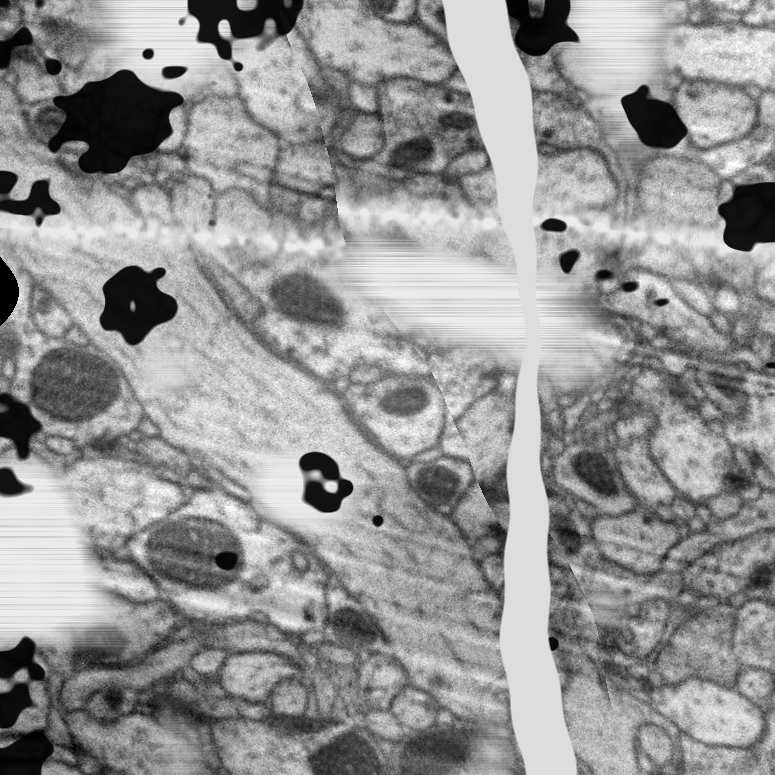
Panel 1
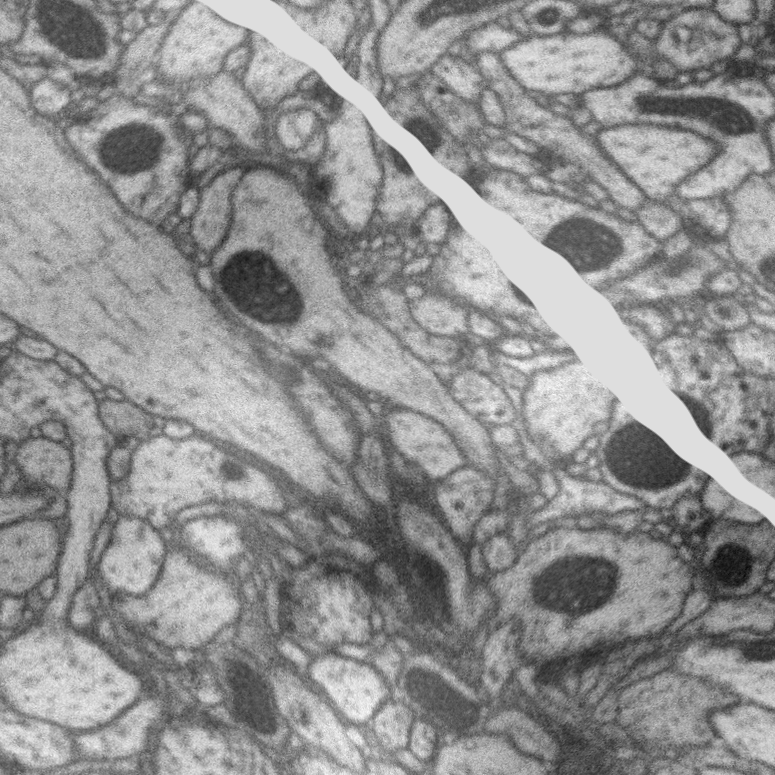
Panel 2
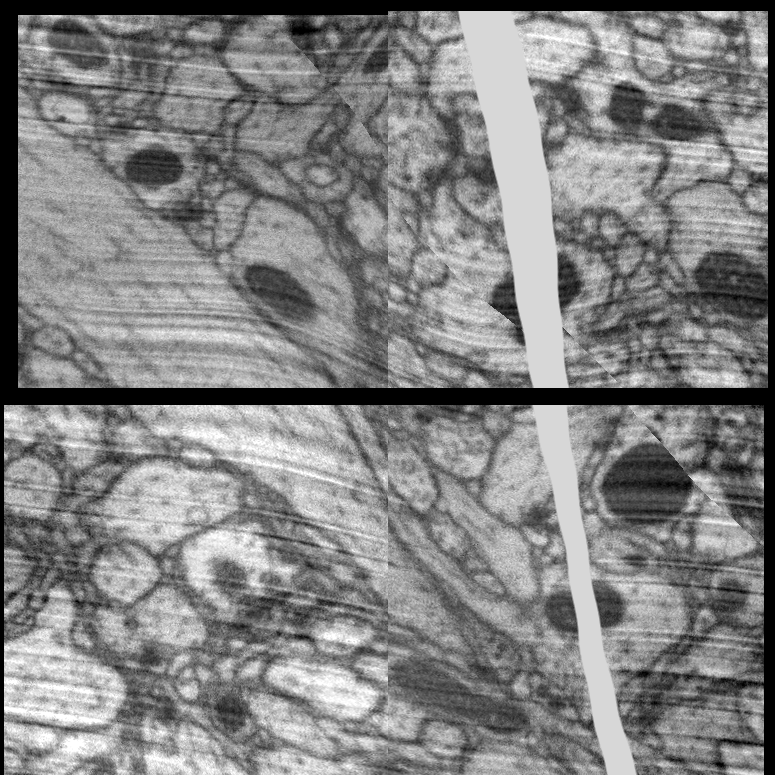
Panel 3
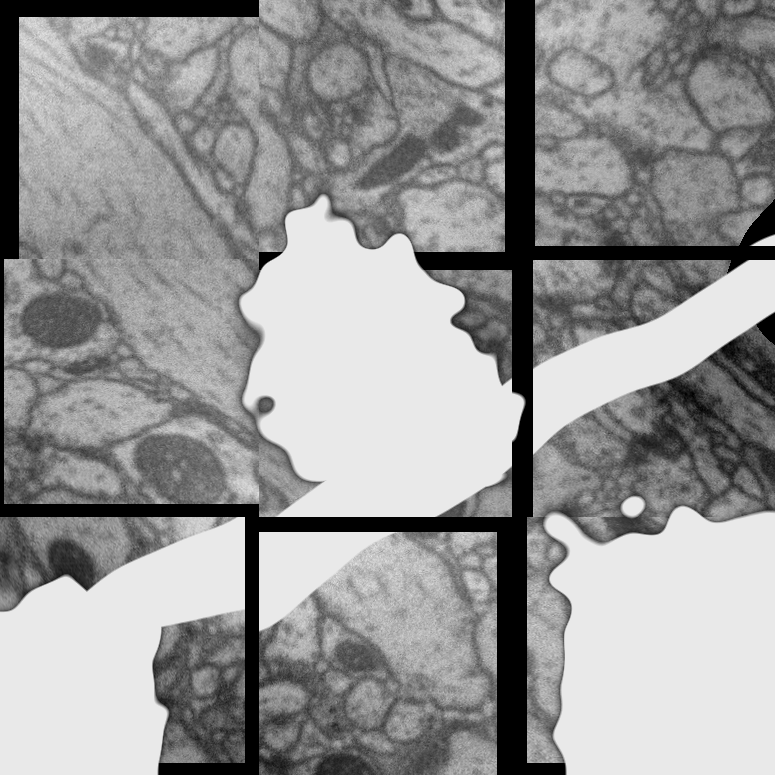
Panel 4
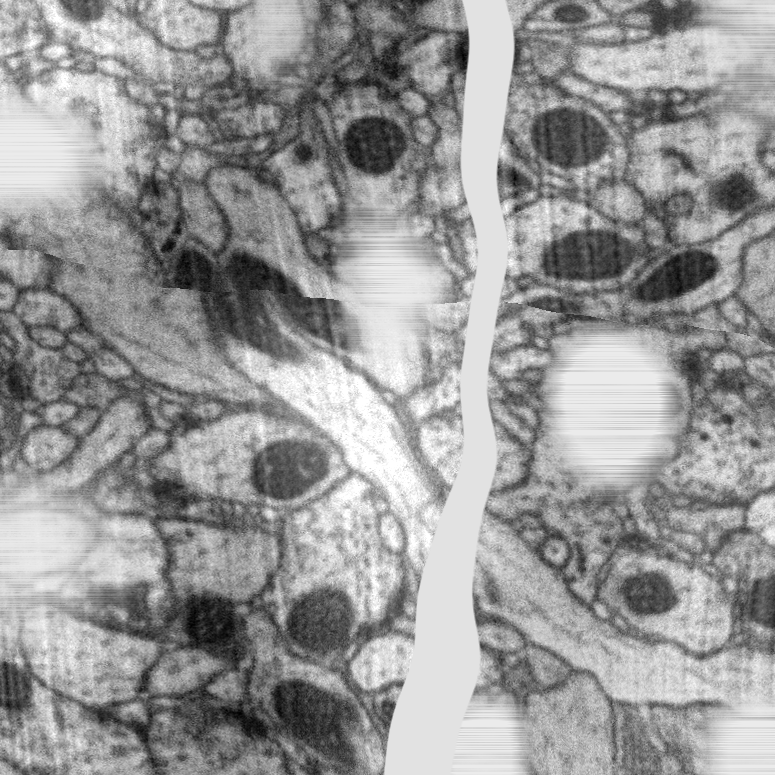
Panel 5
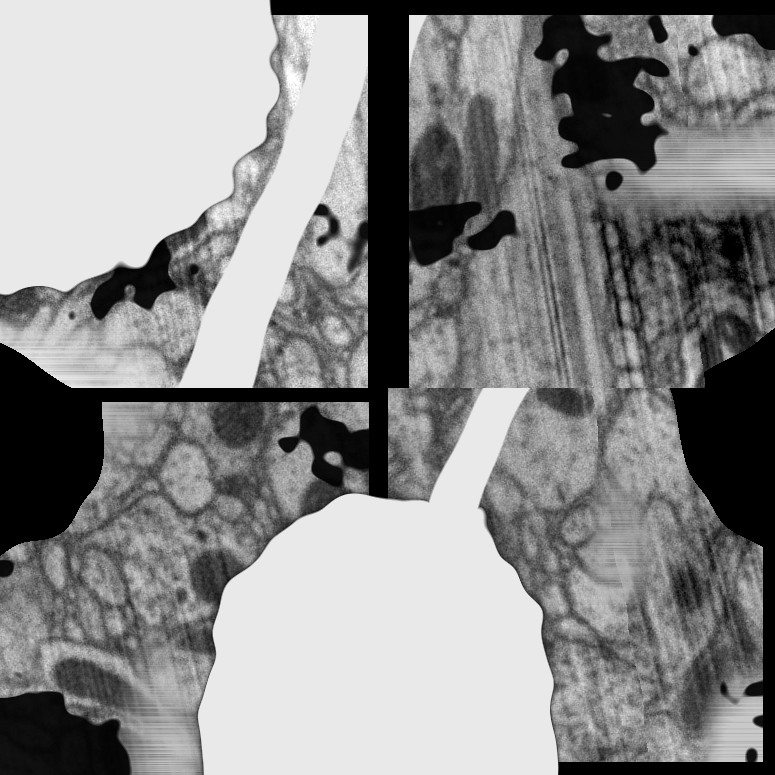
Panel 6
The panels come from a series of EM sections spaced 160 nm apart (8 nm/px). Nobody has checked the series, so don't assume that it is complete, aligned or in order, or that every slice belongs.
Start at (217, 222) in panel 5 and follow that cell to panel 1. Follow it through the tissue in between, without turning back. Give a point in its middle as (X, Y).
(193, 201)

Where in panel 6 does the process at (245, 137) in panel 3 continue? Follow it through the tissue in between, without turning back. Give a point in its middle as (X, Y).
(173, 317)

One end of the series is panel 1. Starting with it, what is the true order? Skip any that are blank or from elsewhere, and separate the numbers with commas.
1, 4, 3, 2, 6, 5

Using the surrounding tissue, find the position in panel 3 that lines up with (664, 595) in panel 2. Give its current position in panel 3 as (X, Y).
(674, 630)

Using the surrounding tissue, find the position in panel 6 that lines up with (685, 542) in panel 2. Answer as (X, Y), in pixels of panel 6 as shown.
(254, 481)

